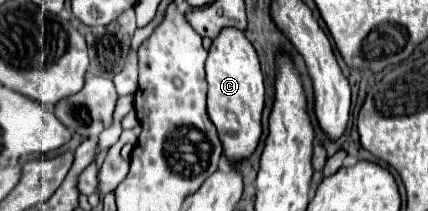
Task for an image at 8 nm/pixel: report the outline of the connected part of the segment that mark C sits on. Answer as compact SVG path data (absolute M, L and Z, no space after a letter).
M226 28L212 40L206 60L208 82L208 116L218 130L222 142L222 156L236 164L254 154L262 136L262 108L264 108L264 84L260 62L254 46L246 40L244 32Z

